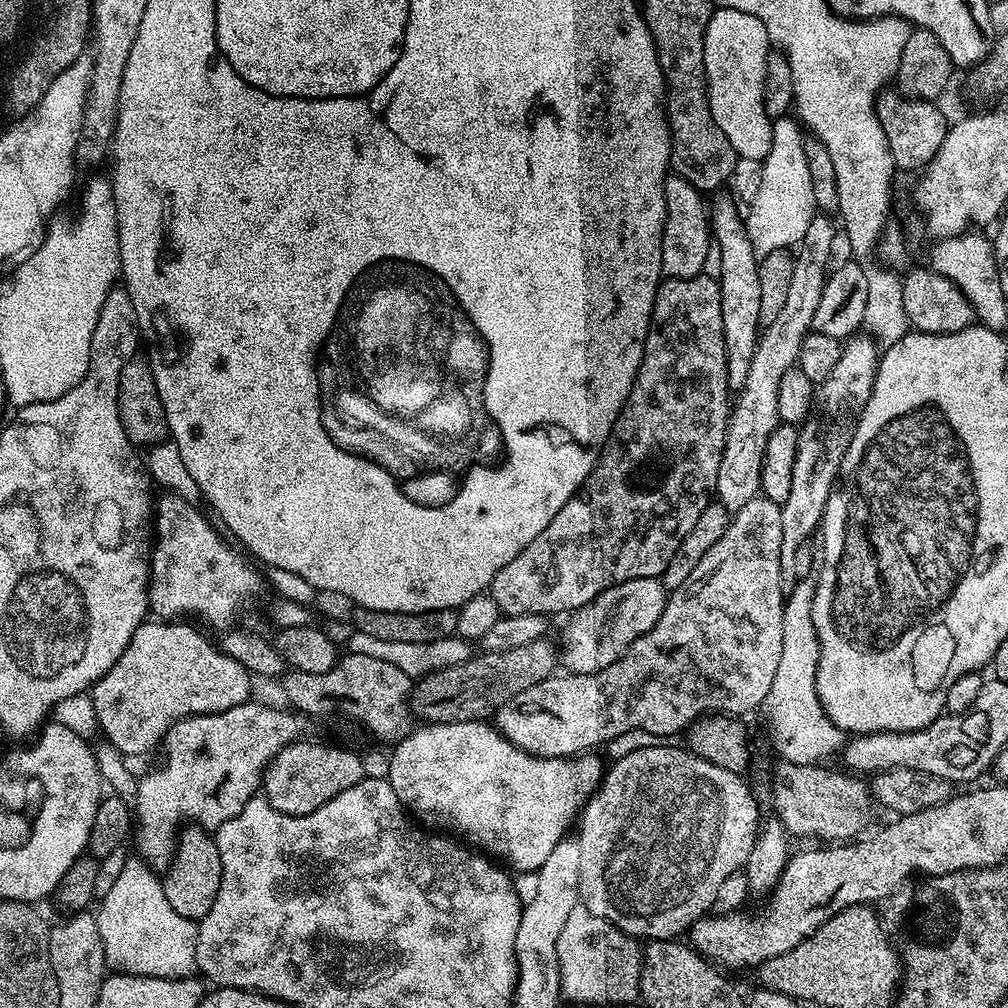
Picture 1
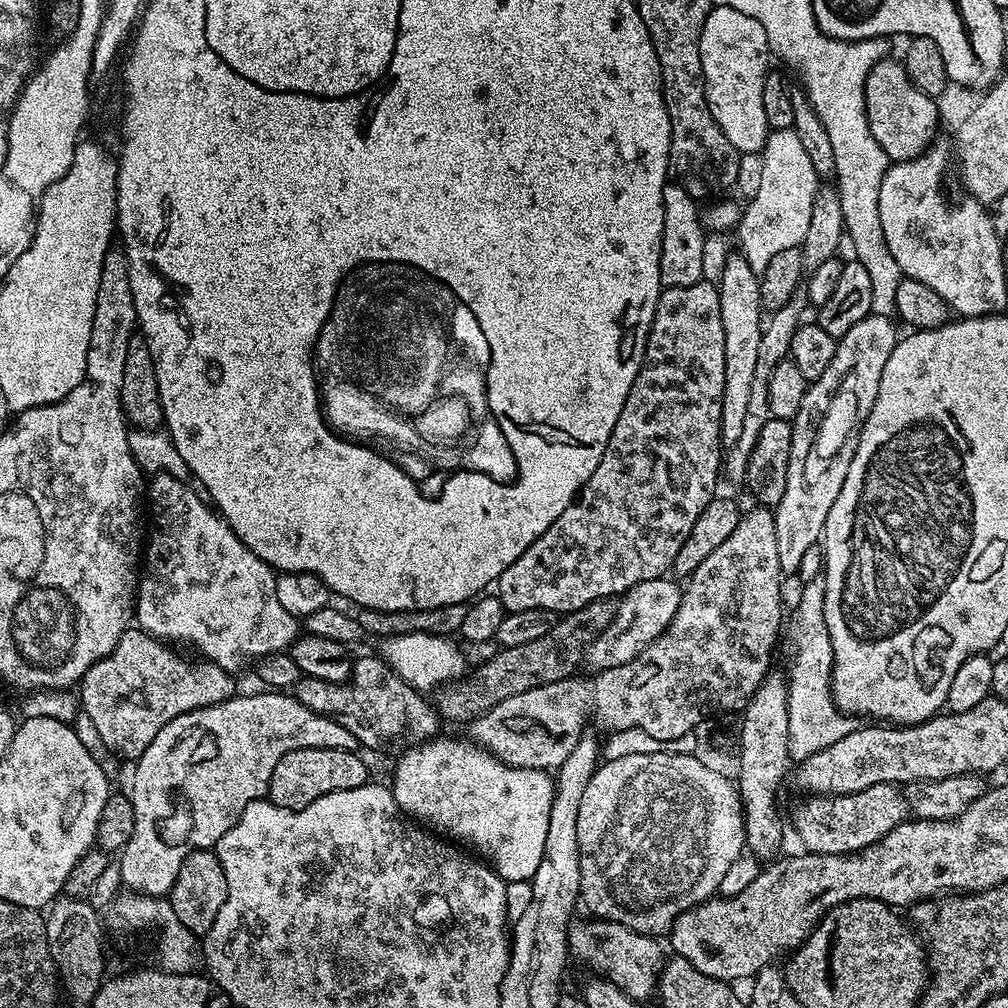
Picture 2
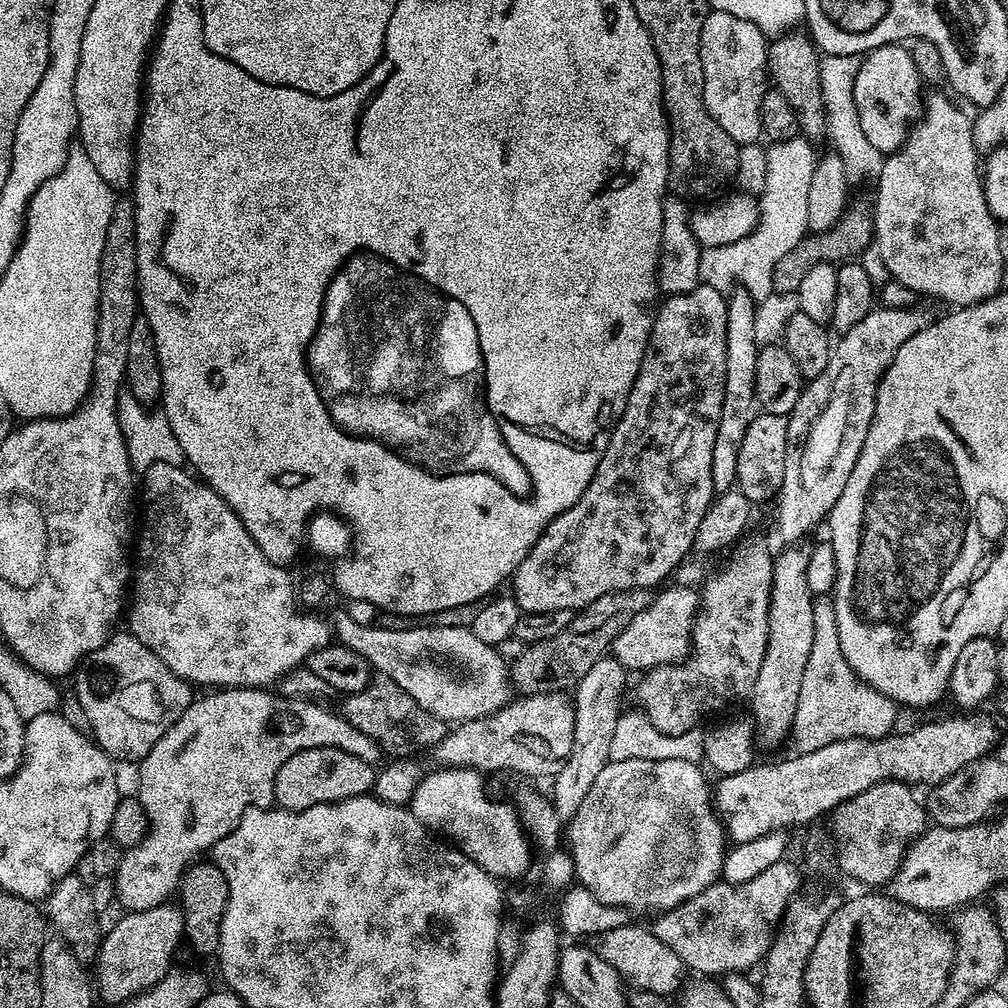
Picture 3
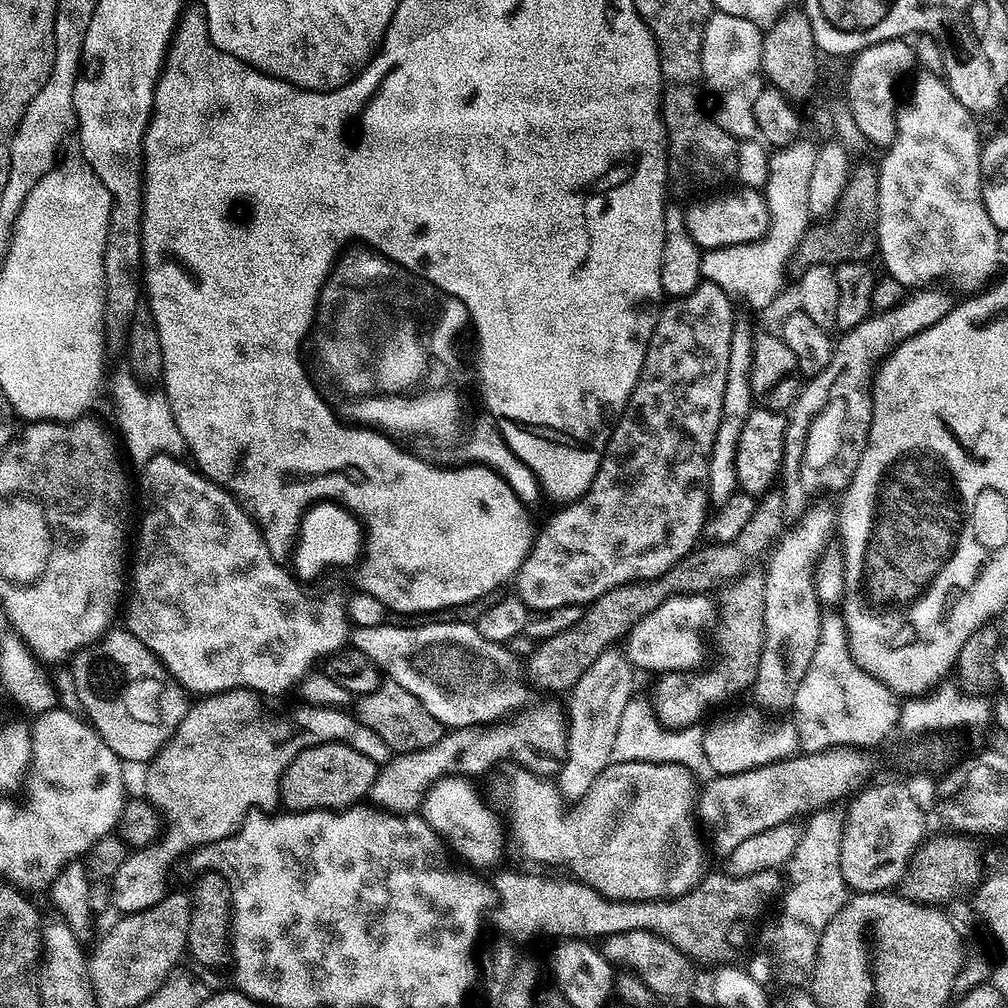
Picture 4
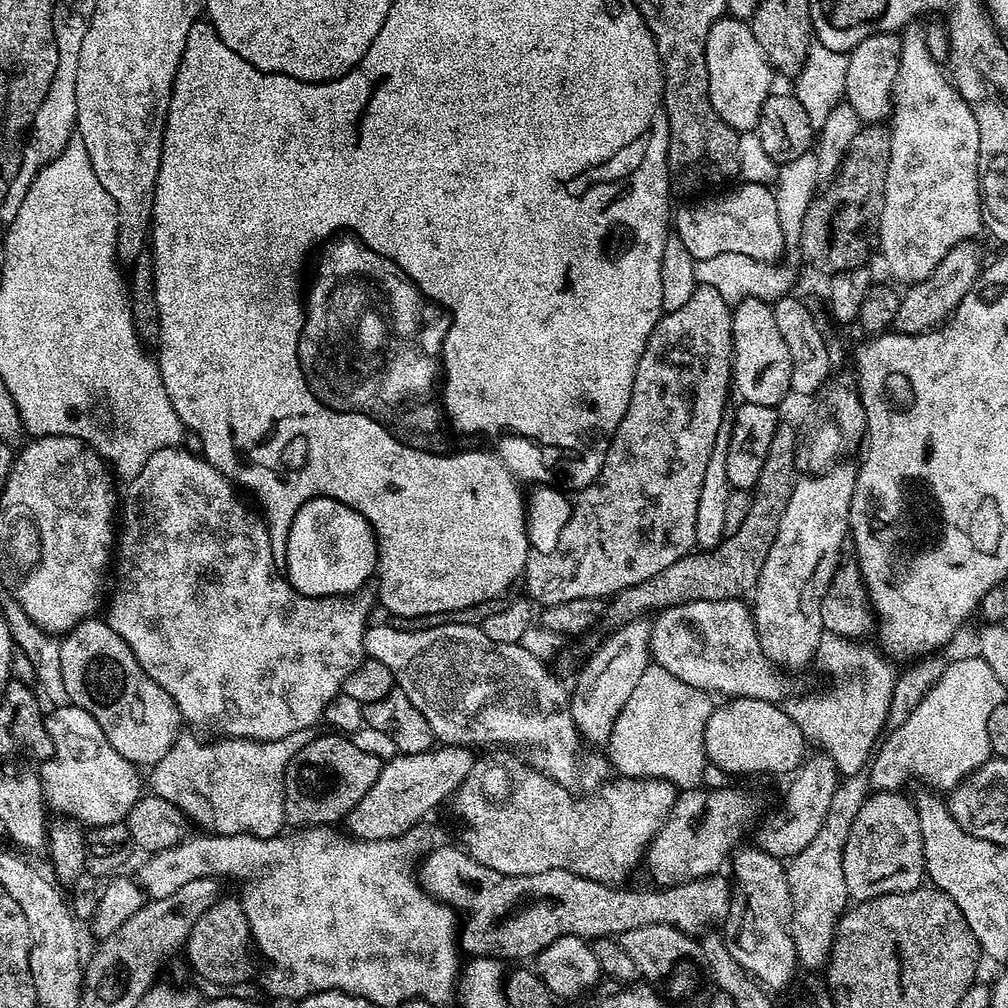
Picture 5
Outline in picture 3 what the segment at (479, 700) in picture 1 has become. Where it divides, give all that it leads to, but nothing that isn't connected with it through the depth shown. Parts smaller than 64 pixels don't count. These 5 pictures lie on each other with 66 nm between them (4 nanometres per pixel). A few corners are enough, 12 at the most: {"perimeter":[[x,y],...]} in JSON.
{"perimeter":[[653,593],[602,594],[515,657],[515,691],[568,692]]}

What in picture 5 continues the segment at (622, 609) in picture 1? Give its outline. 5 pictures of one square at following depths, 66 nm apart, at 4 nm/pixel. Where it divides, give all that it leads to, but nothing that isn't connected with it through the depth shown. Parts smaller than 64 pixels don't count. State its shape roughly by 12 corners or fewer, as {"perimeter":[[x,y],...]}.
{"perimeter":[[692,600],[655,617],[650,656],[724,698],[795,697],[751,607]]}

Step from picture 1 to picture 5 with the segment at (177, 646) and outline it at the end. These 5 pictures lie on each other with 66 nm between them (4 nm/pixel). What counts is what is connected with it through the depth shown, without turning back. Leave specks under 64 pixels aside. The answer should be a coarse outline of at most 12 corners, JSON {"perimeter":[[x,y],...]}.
{"perimeter":[[105,619],[60,643],[70,703],[151,768],[181,735],[177,703]]}

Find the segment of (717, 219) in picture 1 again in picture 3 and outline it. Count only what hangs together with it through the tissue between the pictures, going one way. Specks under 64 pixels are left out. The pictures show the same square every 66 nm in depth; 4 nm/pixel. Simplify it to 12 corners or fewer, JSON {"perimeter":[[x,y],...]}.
{"perimeter":[[727,297],[726,382],[712,486],[736,483],[738,446],[758,414],[757,301]]}

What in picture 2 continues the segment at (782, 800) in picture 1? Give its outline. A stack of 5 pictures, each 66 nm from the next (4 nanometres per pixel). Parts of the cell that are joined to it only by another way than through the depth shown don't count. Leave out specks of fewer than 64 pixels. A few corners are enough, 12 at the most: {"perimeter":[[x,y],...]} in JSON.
{"perimeter":[[895,784],[809,795],[796,832],[809,852],[847,856],[909,819]]}

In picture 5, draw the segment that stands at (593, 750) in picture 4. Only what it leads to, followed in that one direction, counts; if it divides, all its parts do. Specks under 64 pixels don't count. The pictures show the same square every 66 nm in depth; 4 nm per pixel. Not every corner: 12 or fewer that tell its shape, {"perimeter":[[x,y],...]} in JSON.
{"perimeter":[[619,625],[570,692],[581,737],[607,745],[644,682],[652,625]]}

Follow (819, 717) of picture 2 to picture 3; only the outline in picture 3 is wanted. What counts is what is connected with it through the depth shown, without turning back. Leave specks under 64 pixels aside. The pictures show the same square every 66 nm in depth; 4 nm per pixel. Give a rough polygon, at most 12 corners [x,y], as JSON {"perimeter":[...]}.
{"perimeter":[[831,599],[814,646],[791,739],[800,752],[897,727],[896,701],[846,662]]}

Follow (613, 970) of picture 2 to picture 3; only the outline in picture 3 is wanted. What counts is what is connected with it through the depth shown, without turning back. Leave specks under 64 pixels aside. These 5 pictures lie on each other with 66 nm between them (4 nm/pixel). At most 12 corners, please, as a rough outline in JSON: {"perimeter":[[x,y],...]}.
{"perimeter":[[651,927],[597,937],[599,956],[633,989],[671,997],[684,963]]}

